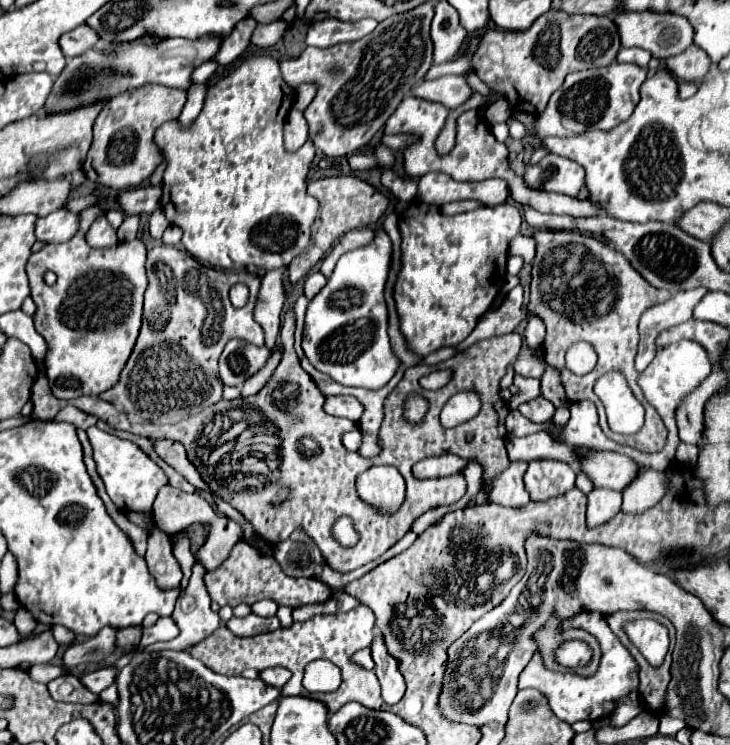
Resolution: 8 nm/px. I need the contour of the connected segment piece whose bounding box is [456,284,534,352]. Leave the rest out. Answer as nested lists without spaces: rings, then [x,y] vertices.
[[[518,284],[516,288],[512,288],[504,300],[504,304],[494,310],[488,312],[480,318],[478,326],[474,328],[474,332],[456,348],[456,352],[462,352],[464,348],[470,348],[472,344],[484,340],[484,338],[492,338],[498,334],[508,334],[512,330],[516,330],[516,326],[522,320],[530,319],[534,313],[526,310],[524,305],[524,288]]]

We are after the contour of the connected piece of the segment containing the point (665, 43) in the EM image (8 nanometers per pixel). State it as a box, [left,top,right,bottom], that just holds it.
[612,12,694,60]

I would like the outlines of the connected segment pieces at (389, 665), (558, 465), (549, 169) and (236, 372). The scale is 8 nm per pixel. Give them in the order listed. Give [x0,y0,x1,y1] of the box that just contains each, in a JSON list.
[[372,632,406,704],[524,460,576,500],[524,154,584,196],[218,340,270,386]]

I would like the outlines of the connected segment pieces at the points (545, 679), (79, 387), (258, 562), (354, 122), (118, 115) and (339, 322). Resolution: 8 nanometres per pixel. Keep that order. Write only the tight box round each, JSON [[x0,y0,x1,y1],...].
[[518,612,638,724],[26,206,146,400],[204,542,332,608],[280,2,434,158],[88,84,186,190],[302,228,398,388]]

